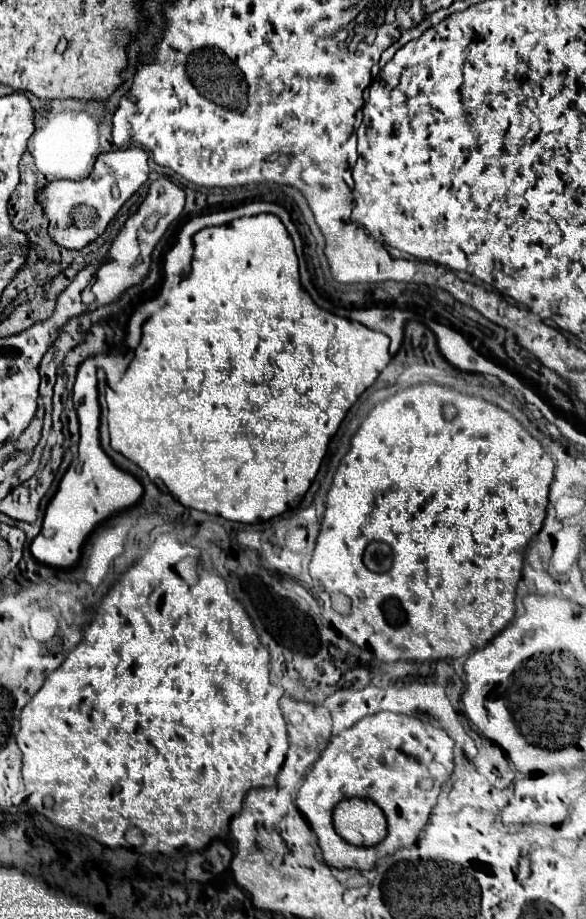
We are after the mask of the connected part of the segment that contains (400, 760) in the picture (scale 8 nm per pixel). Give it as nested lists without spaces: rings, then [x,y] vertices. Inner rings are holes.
[[[389,711],[363,717],[345,733],[333,737],[307,773],[295,801],[319,839],[325,863],[337,869],[369,871],[379,857],[399,847],[413,845],[429,819],[443,783],[449,781],[455,769],[453,745],[455,741],[443,729]],[[353,797],[371,799],[385,813],[387,837],[381,843],[373,847],[355,847],[337,835],[333,827],[335,805]]]

